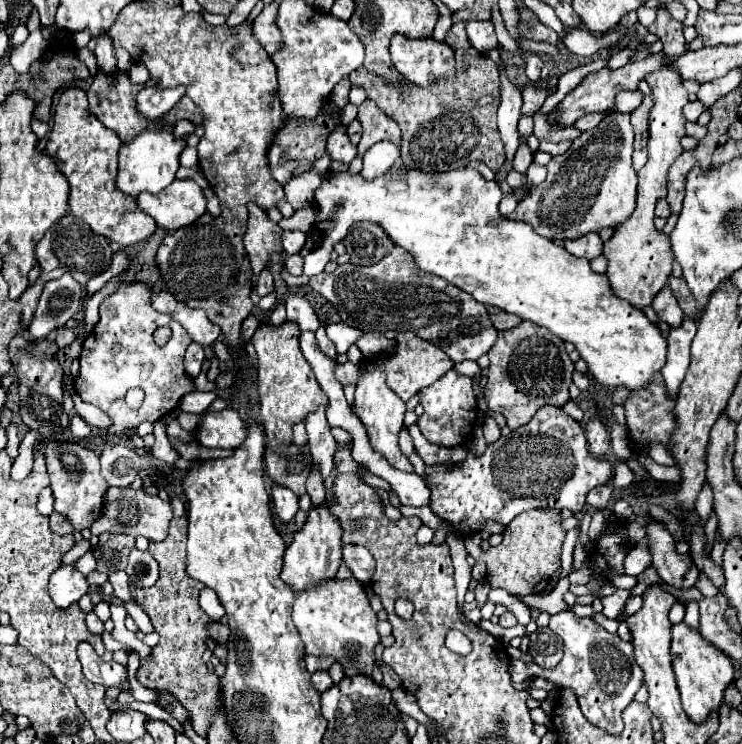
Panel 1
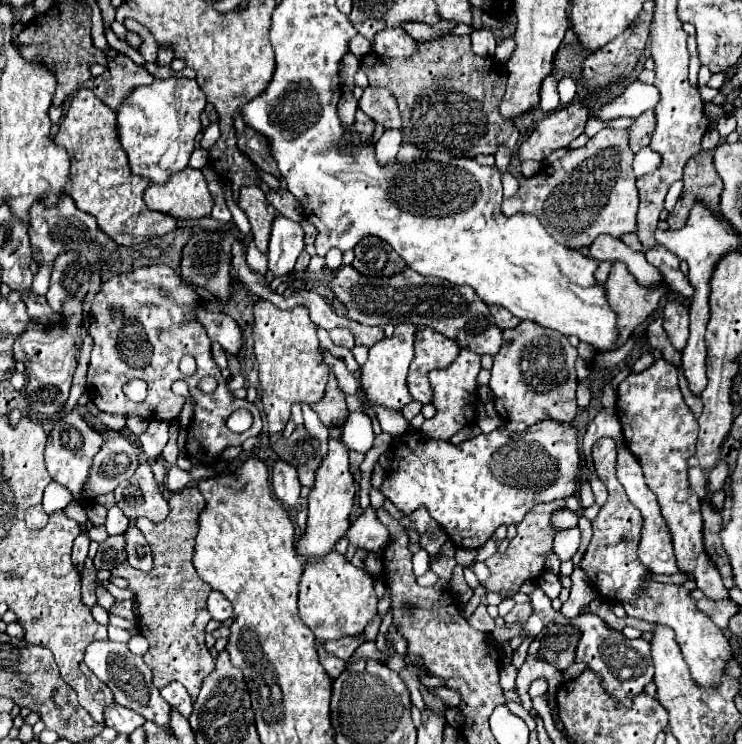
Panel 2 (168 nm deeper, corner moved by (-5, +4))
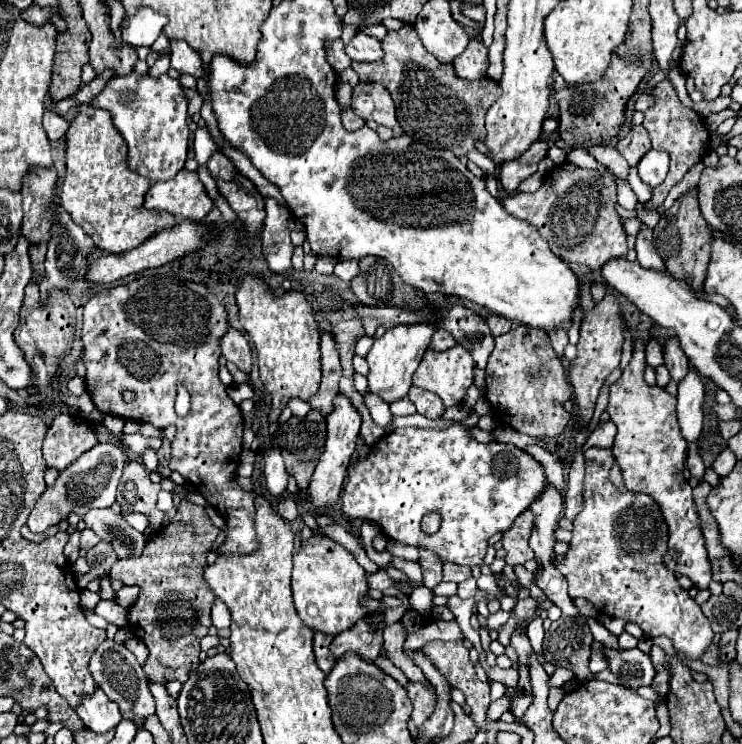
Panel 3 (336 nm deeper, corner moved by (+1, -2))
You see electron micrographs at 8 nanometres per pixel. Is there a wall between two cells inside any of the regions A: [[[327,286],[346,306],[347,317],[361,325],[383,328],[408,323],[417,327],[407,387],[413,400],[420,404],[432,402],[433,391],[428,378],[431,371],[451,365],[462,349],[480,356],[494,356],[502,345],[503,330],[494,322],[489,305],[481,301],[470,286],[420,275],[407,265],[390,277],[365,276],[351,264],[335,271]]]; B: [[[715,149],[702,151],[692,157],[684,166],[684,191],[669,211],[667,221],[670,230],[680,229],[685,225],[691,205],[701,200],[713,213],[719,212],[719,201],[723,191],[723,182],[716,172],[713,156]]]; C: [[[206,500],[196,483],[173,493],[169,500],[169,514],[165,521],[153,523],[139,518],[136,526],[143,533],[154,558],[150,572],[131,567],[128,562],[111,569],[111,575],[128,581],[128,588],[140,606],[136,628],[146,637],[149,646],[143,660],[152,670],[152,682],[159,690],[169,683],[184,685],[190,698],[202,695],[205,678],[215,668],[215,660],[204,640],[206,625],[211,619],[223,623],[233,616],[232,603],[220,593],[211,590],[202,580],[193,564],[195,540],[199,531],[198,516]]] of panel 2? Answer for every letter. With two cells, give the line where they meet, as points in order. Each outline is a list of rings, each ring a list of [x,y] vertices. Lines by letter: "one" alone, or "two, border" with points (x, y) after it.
A: two, border (417, 330), (426, 327), (435, 329), (450, 338), (460, 350)
B: one
C: two, border (211, 590), (206, 599), (206, 608), (212, 618)

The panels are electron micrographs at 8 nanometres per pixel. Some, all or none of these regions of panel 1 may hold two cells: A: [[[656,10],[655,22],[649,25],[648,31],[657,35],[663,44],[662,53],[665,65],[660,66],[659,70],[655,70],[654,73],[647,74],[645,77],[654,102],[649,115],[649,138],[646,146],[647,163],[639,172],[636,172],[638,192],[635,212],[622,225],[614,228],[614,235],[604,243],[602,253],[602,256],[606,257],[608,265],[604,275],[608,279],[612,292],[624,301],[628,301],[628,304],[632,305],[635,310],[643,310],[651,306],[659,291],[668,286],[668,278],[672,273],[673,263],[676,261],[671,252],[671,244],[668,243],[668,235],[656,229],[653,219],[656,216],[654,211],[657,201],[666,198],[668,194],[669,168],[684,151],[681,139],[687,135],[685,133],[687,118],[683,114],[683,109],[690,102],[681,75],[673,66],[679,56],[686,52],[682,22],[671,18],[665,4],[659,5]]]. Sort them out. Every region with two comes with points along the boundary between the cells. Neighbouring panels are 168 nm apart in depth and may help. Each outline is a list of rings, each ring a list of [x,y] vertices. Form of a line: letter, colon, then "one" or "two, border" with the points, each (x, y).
A: one

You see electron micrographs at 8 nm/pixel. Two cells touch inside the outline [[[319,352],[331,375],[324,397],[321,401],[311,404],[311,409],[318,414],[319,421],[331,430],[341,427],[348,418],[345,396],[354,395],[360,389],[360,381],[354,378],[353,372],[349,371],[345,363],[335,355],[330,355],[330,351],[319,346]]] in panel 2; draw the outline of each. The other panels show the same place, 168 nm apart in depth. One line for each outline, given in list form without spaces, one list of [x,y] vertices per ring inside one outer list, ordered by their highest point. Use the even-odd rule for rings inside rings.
[[[319,346],[319,352],[324,364],[328,366],[328,370],[331,371],[331,374],[335,375],[335,379],[337,379],[339,388],[343,391],[343,394],[345,396],[354,395],[360,389],[360,381],[354,378],[353,372],[349,371],[346,364],[337,359],[335,355],[330,355],[330,351],[326,351],[326,349],[322,349]]]
[[[329,375],[328,386],[321,401],[311,404],[311,409],[318,414],[319,421],[329,430],[341,427],[348,418],[348,409],[343,391],[340,390],[335,375]]]

